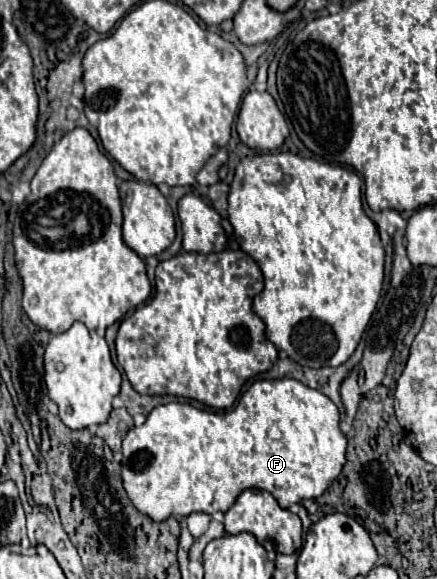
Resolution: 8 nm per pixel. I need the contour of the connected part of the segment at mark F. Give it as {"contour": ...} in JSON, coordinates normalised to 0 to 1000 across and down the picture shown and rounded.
{"contour":[[[645,653],[645,656],[586,656],[545,691],[545,698],[522,708],[522,712],[481,712],[481,708],[458,708],[430,694],[398,694],[398,698],[375,698],[375,701],[357,701],[334,729],[325,736],[307,736],[293,743],[284,763],[279,763],[279,829],[284,829],[284,846],[293,853],[293,860],[302,864],[302,870],[334,891],[343,891],[357,902],[380,898],[394,888],[407,891],[430,891],[439,884],[471,884],[471,888],[490,888],[490,884],[517,884],[535,864],[545,860],[545,853],[554,846],[568,843],[595,843],[595,846],[613,846],[645,877],[664,877],[677,867],[691,864],[709,864],[709,860],[728,860],[737,857],[751,839],[773,826],[773,819],[783,815],[783,805],[792,801],[792,774],[796,774],[796,756],[783,750],[778,743],[778,712],[769,705],[769,698],[741,684],[737,677],[691,663],[686,656],[673,653]]]}

